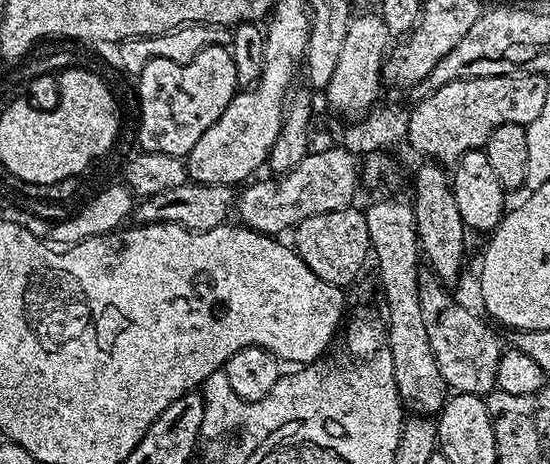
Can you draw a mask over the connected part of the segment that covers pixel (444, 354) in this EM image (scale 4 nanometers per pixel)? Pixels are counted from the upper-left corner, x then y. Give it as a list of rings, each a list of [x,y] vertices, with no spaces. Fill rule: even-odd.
[[[428,268],[419,269],[420,312],[424,312],[424,329],[428,332],[428,344],[432,344],[432,356],[436,356],[436,368],[440,368],[440,376],[444,376],[447,387],[451,391],[485,396],[496,387],[496,364],[500,362],[502,344],[494,332],[495,327],[485,317],[477,318],[472,311],[465,310],[450,293],[451,291],[443,286],[440,279]]]

